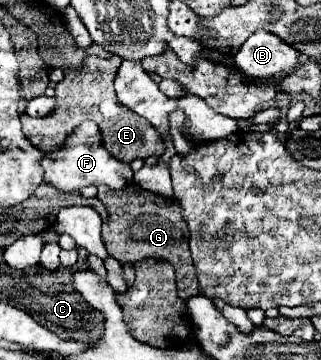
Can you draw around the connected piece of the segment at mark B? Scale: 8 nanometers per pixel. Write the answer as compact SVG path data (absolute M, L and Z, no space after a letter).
M256 30L236 52L234 64L250 76L288 74L298 66L300 52L276 34Z

